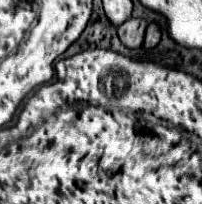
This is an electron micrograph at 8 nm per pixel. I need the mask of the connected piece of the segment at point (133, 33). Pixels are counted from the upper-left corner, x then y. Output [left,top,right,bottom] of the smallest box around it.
[118,17,146,49]

